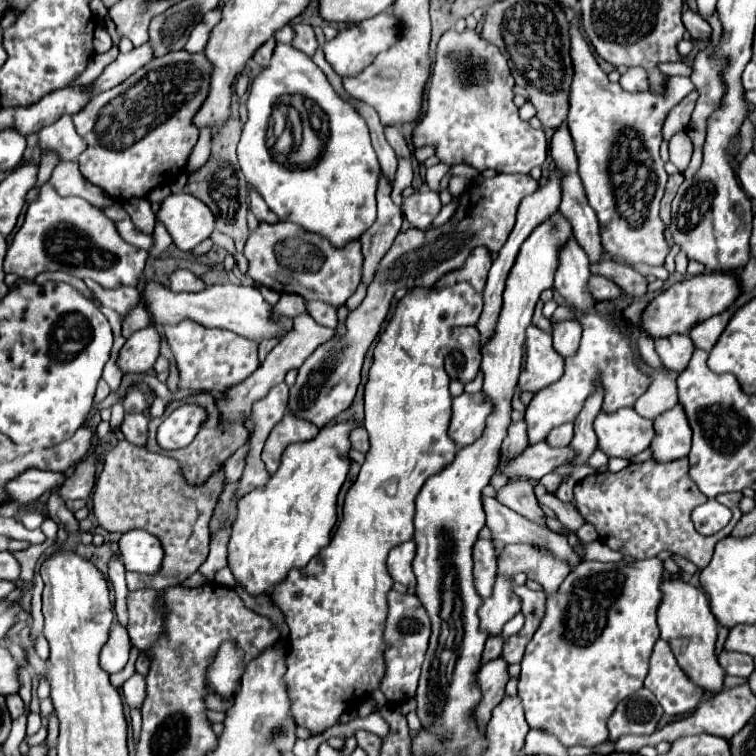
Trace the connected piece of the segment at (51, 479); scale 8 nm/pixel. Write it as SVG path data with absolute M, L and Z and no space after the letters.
M27 469L19 479L13 479L13 483L7 483L7 491L15 495L13 501L27 503L31 499L41 497L43 493L51 493L53 489L61 487L67 477L63 473L53 471L41 471L41 469Z

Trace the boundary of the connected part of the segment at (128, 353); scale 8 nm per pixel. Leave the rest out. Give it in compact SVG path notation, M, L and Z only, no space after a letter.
M155 327L133 333L119 351L117 367L123 373L147 373L159 355L161 337Z

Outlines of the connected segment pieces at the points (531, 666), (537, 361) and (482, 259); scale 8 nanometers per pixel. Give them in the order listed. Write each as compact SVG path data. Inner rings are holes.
M657 557L631 563L583 561L567 575L557 595L547 597L545 617L527 645L519 675L519 697L523 701L529 727L541 727L549 731L565 747L597 747L609 737L607 719L621 699L643 687L649 655L655 641L659 639L657 609L663 599L663 573L663 561Z
M527 327L525 361L519 377L521 391L537 393L563 375L563 357L551 347L551 335L537 327Z
M481 247L479 251L475 251L475 255L471 255L471 259L467 259L467 267L463 267L463 271L451 271L451 275L445 275L435 287L467 281L477 289L483 289L489 267L491 267L491 255L487 255L487 251L483 251Z

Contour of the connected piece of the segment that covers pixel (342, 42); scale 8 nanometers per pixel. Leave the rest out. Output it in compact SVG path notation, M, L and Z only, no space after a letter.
M379 13L371 19L347 27L335 39L327 41L323 45L325 59L339 77L357 77L365 67L369 67L369 63L375 59L379 51L385 51L387 47L391 47L391 43L395 43L397 33L399 31L395 31L395 19L391 19L387 13Z

